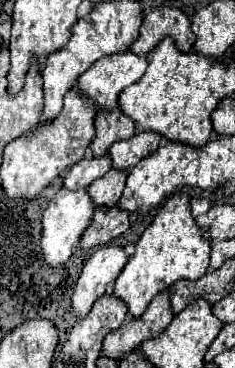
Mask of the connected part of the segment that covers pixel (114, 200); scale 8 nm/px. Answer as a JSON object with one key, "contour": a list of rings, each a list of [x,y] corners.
{"contour":[[[112,168],[102,178],[96,178],[88,186],[88,194],[90,194],[92,202],[96,206],[116,206],[122,196],[122,190],[124,190],[126,176],[128,176],[128,170],[114,170]]]}

